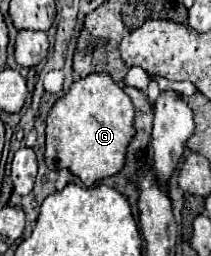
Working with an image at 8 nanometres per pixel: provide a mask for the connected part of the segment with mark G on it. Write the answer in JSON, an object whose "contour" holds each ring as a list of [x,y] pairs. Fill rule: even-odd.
{"contour":[[[92,73],[82,79],[76,79],[70,87],[70,91],[54,103],[54,107],[48,113],[46,119],[46,165],[50,169],[60,171],[62,167],[68,167],[74,175],[82,179],[84,185],[94,185],[102,181],[104,177],[116,175],[126,161],[126,149],[130,141],[134,139],[136,129],[134,129],[134,105],[130,97],[124,93],[124,89],[114,83],[110,75],[104,73]]]}

